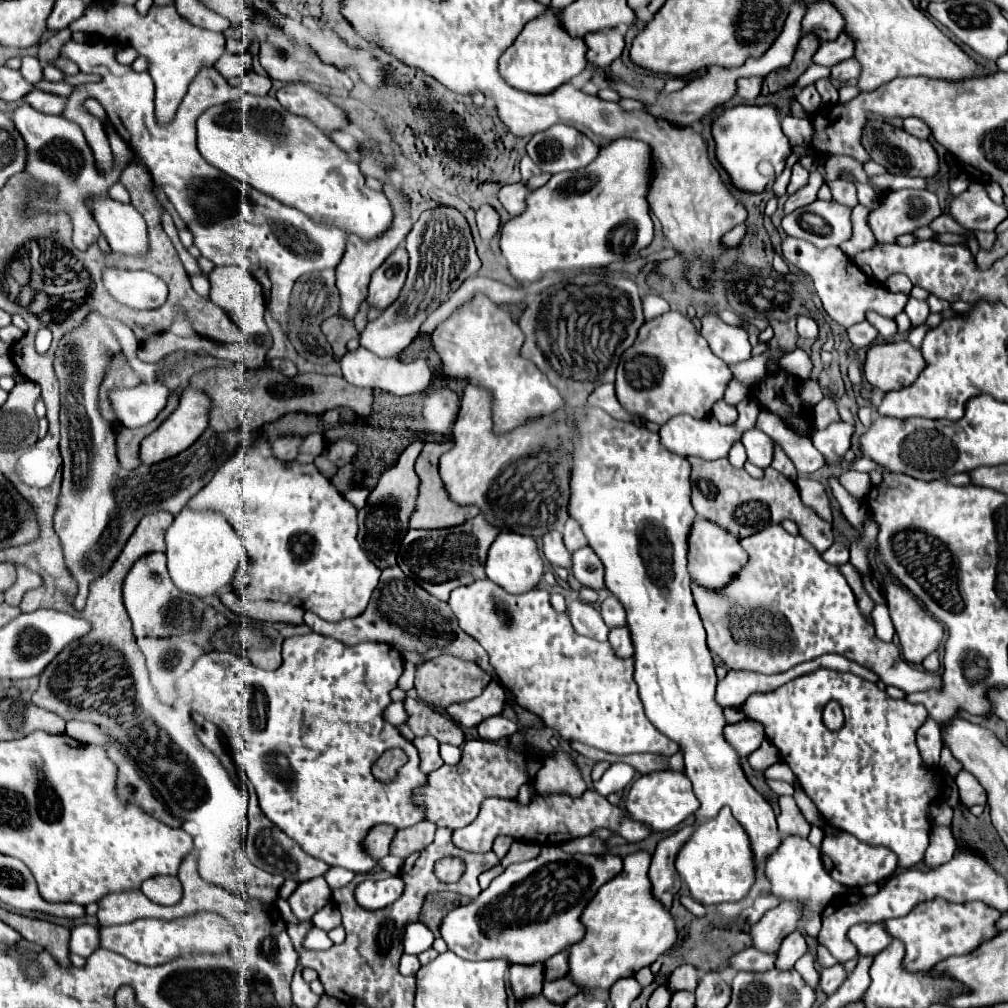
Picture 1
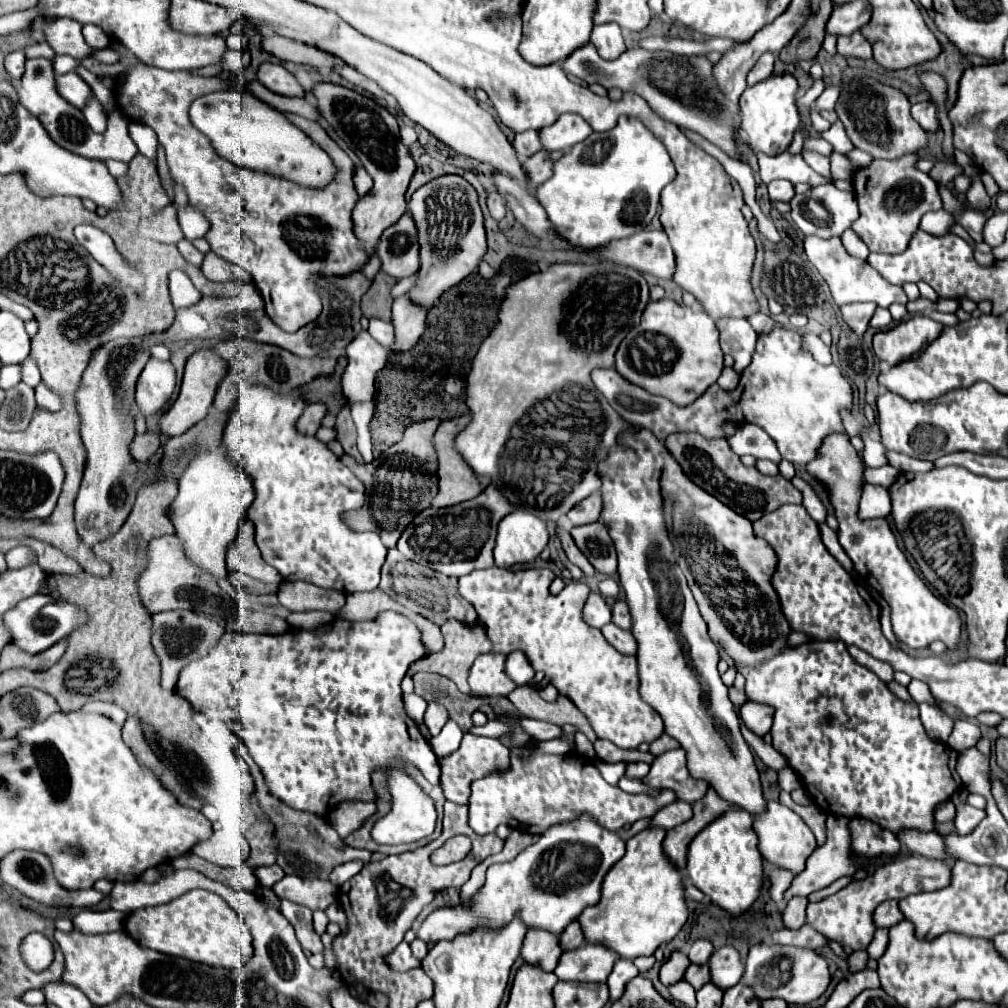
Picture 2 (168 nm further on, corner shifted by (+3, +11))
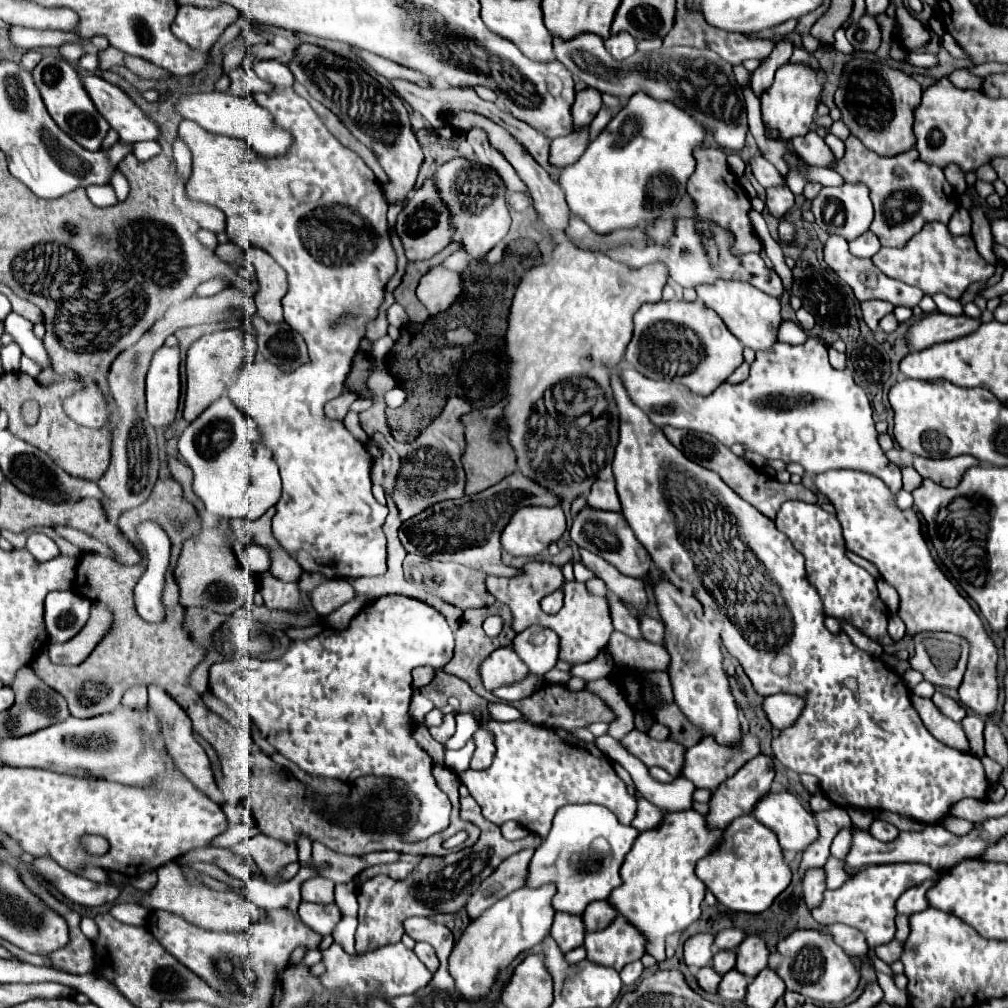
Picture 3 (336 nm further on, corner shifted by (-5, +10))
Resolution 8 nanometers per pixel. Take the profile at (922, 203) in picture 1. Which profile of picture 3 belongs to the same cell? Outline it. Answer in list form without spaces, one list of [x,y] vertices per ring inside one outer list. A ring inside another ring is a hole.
[[[850,135],[846,139],[846,155],[834,161],[832,169],[840,173],[844,181],[860,181],[870,189],[870,199],[876,211],[870,231],[876,233],[882,247],[904,247],[908,239],[924,227],[924,223],[948,223],[952,213],[960,207],[960,197],[946,181],[944,171],[922,163],[914,149],[886,157],[866,149],[860,139]]]

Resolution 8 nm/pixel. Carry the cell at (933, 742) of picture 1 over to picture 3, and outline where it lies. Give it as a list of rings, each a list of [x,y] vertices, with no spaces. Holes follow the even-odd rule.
[[[936,691],[936,693],[932,695],[932,701],[934,701],[934,705],[938,707],[938,711],[940,711],[942,715],[950,717],[952,721],[962,721],[962,719],[966,717],[966,709],[964,709],[956,699],[946,697],[946,695],[940,693],[940,691]]]

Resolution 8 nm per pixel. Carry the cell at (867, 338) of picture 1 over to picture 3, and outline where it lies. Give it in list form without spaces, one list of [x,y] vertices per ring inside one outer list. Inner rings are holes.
[[[870,299],[870,301],[862,301],[862,315],[864,315],[864,321],[866,325],[876,331],[878,329],[878,321],[892,313],[894,305],[892,303],[886,303],[886,301],[878,301],[878,299]]]

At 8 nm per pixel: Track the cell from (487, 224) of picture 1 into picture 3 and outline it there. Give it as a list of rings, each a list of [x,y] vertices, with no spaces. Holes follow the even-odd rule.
[[[508,193],[508,205],[516,211],[526,211],[532,205],[532,201],[526,193]]]

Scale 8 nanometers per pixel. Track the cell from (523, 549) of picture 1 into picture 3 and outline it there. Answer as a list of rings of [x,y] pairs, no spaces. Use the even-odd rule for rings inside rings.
[[[520,507],[502,531],[502,547],[510,555],[534,557],[566,531],[562,507]]]

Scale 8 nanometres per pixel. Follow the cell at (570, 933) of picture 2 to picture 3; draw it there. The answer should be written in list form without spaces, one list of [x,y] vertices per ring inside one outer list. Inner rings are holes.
[[[606,899],[590,903],[590,907],[586,907],[586,911],[584,911],[586,931],[600,931],[600,929],[604,929],[608,923],[614,921],[616,915],[618,915],[618,911]]]

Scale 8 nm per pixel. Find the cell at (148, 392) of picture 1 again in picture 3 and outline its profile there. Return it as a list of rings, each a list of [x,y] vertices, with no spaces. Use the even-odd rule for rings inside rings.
[[[162,345],[146,375],[146,409],[154,427],[168,427],[176,419],[180,399],[180,351]]]

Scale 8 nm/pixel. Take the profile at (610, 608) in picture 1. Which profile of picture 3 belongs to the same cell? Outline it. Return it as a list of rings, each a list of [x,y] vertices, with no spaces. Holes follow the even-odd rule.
[[[640,615],[640,625],[642,625],[644,639],[648,639],[650,643],[656,643],[656,645],[664,645],[664,625],[662,625],[662,621],[656,621],[648,615]]]

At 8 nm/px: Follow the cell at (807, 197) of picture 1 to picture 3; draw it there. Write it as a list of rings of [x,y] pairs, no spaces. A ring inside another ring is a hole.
[[[786,185],[772,187],[766,193],[768,193],[768,197],[766,197],[766,209],[768,209],[768,213],[772,217],[780,219],[780,217],[784,217],[792,209],[794,195],[792,195],[792,191]]]

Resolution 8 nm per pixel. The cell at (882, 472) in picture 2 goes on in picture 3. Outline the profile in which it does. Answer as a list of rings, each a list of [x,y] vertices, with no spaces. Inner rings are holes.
[[[808,339],[804,345],[790,345],[790,343],[778,343],[774,345],[774,351],[762,351],[756,361],[752,363],[752,371],[750,371],[750,377],[742,383],[728,383],[728,381],[722,381],[710,395],[696,395],[692,393],[688,387],[682,387],[680,383],[666,383],[666,381],[654,381],[654,379],[648,379],[644,375],[640,375],[638,371],[634,371],[634,367],[630,365],[622,365],[622,381],[626,383],[626,391],[630,395],[630,399],[634,399],[634,403],[638,403],[638,407],[642,407],[642,411],[646,411],[646,415],[650,417],[652,423],[656,423],[656,427],[678,427],[678,429],[692,429],[692,431],[702,431],[702,433],[708,433],[708,435],[714,435],[720,443],[724,443],[726,447],[730,447],[732,443],[740,443],[744,445],[746,451],[754,451],[754,453],[760,453],[764,455],[766,459],[782,459],[784,463],[798,463],[806,469],[806,473],[826,473],[830,469],[852,469],[852,471],[862,471],[862,473],[870,473],[878,479],[882,479],[888,489],[892,493],[898,493],[902,489],[902,473],[900,473],[900,467],[894,465],[886,453],[880,449],[878,445],[878,431],[874,429],[874,419],[872,419],[872,405],[870,405],[870,399],[868,395],[862,391],[862,387],[858,387],[854,383],[852,367],[847,366],[844,370],[834,369],[828,361],[828,351],[826,347],[822,347],[818,341],[814,339]]]

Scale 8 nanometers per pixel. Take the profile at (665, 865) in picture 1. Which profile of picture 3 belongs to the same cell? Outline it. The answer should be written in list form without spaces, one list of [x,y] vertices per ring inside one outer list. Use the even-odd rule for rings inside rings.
[[[756,755],[754,759],[750,759],[734,777],[726,779],[726,783],[722,783],[710,799],[710,811],[708,811],[708,825],[710,827],[728,827],[734,819],[742,817],[742,815],[750,815],[754,805],[758,803],[758,799],[762,795],[766,795],[770,791],[770,783],[774,779],[774,767],[772,767],[772,757],[768,755]]]

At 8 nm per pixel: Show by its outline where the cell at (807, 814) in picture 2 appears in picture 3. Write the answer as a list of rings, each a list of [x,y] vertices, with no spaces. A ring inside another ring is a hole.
[[[852,827],[840,829],[834,837],[834,841],[832,841],[831,855],[838,857],[838,859],[844,859],[848,855],[848,851],[850,851],[850,843],[852,843]]]

